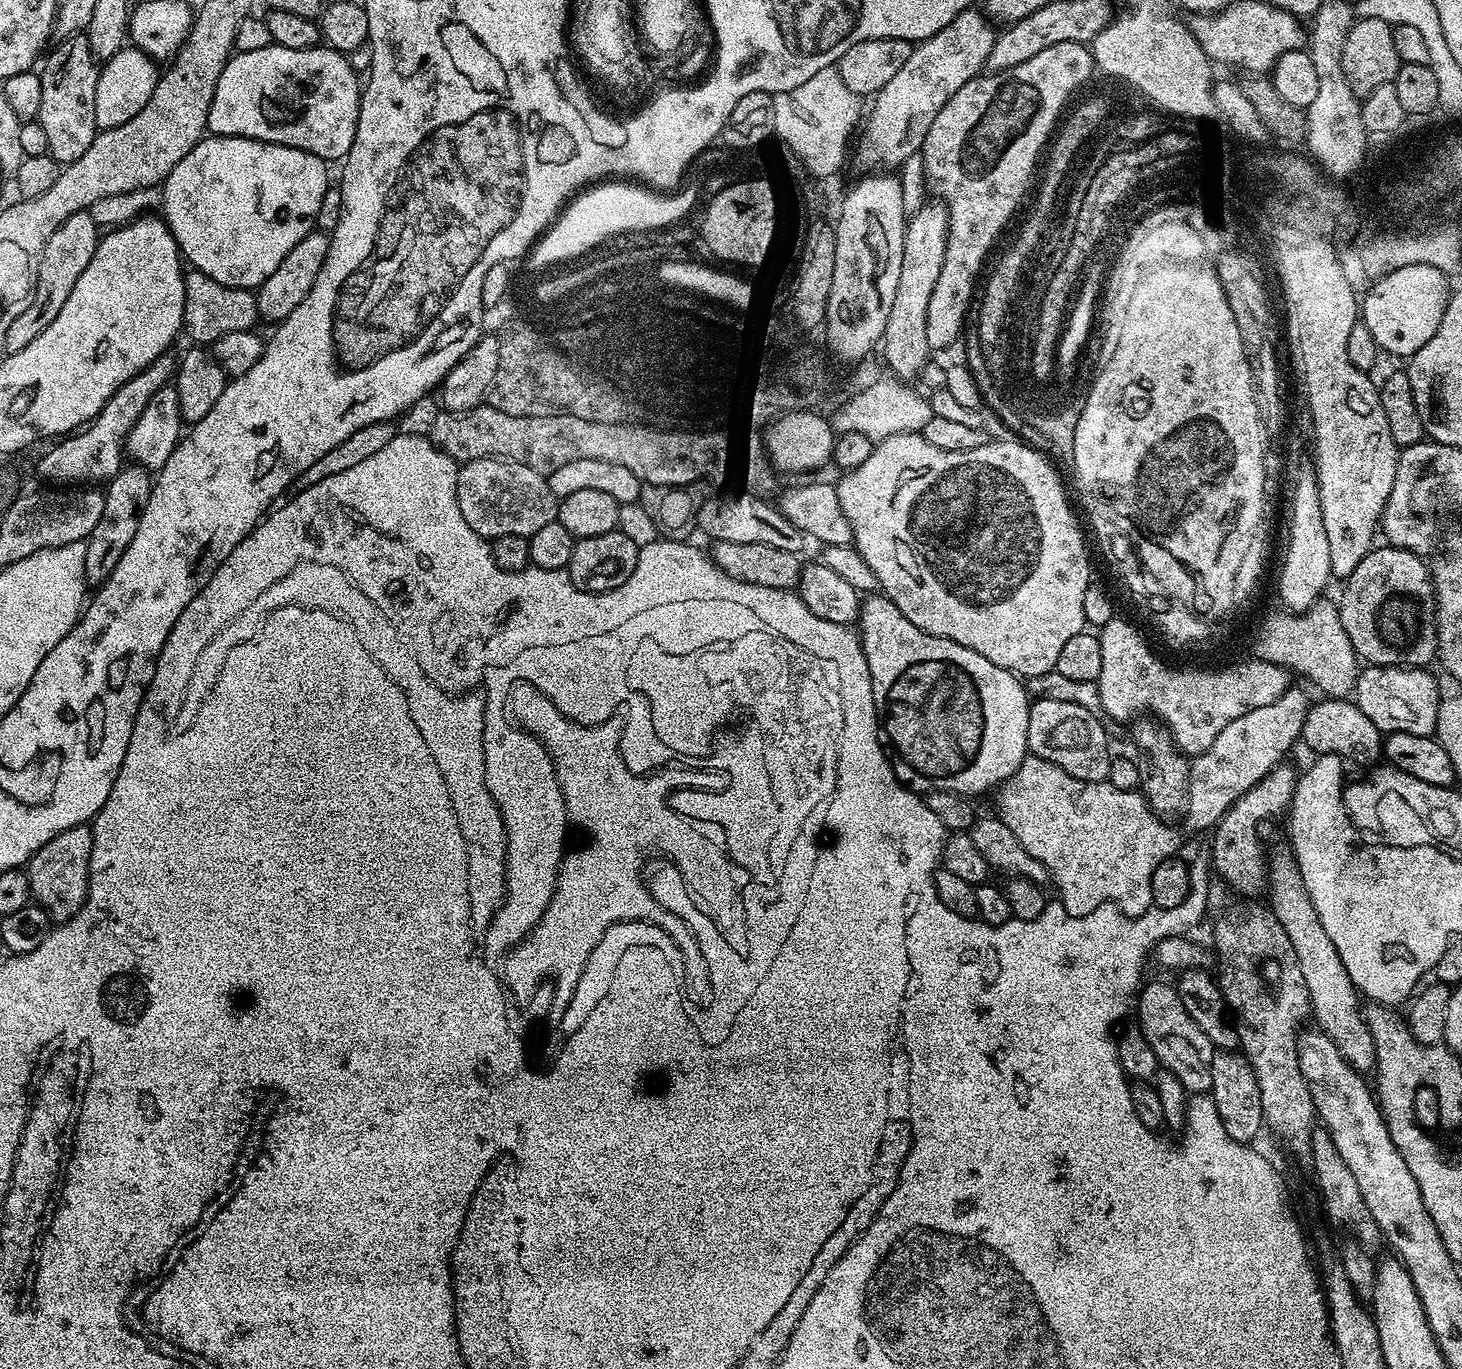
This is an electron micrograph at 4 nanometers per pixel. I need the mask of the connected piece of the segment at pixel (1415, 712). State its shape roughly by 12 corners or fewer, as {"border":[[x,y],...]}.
{"border":[[1361,667],[1354,703],[1381,733],[1432,736],[1423,668]]}

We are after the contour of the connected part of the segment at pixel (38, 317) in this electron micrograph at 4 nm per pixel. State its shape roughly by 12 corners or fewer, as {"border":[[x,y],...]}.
{"border":[[70,214],[46,242],[32,301],[6,329],[30,346],[90,266],[98,225]]}

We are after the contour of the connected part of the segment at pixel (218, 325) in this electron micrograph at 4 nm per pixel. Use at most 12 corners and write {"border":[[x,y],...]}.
{"border":[[184,274],[183,331],[200,346],[257,327],[255,291]]}

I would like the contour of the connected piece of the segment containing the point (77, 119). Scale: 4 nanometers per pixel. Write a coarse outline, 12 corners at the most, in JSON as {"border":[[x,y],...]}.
{"border":[[65,36],[39,69],[48,155],[82,158],[98,129],[101,65]]}

